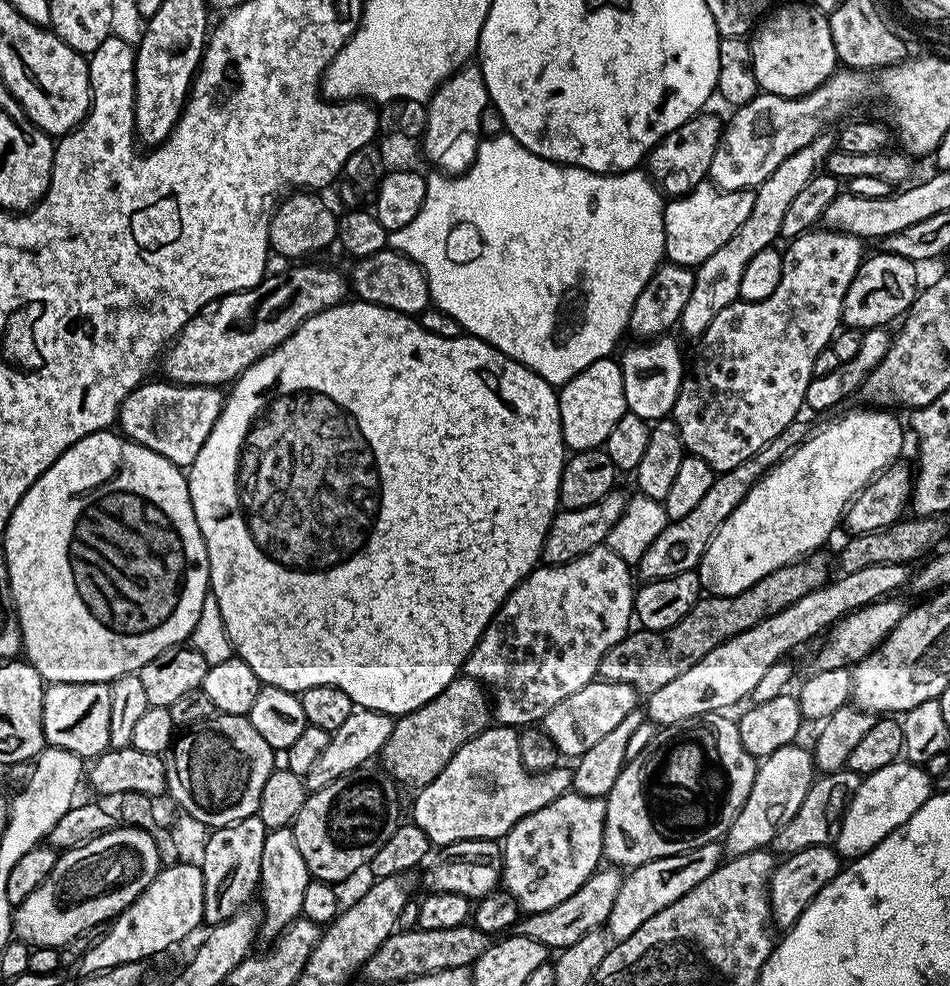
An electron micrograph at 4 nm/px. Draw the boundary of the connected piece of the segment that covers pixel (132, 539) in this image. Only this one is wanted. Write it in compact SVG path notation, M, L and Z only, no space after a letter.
M112 430L90 434L74 442L74 446L62 453L36 479L34 486L26 490L14 514L10 514L2 536L2 551L6 554L6 566L10 574L10 590L16 603L20 633L24 639L22 652L28 663L34 666L34 670L38 670L38 674L48 684L108 684L128 672L139 673L140 668L146 666L146 662L158 658L162 650L183 645L191 637L194 622L198 622L198 614L202 614L202 602L210 594L206 542L202 538L202 530L198 530L198 518L194 518L187 475L166 458L162 458L162 454L154 454L154 450L146 450L146 446L135 444L133 440Z

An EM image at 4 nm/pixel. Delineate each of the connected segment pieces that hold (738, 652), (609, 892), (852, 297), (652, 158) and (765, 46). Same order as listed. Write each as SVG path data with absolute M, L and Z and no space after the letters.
M882 562L878 566L865 566L862 570L846 572L837 577L837 580L836 577L829 579L823 588L798 598L798 602L786 606L778 614L759 620L750 630L723 640L702 658L702 662L690 666L690 670L678 674L678 678L672 679L666 686L647 693L647 719L651 723L653 720L660 728L669 728L711 712L732 710L728 708L734 707L739 700L747 701L751 697L754 686L762 682L766 670L783 661L787 652L794 651L799 644L814 639L816 635L819 637L827 633L843 616L891 597L903 584L905 587L910 580L910 568L907 564Z
M616 866L601 867L587 880L566 902L558 902L558 906L550 906L550 910L531 913L523 921L523 935L534 938L541 946L549 950L559 950L574 946L582 934L603 929L610 918L610 910L614 910L614 902L618 898L618 890L622 890L625 873Z
M883 250L877 252L877 256L869 255L861 263L854 274L854 282L850 282L850 290L846 290L842 320L849 328L867 330L891 325L891 320L899 321L916 301L917 261L907 260Z
M697 114L678 130L666 134L646 157L646 171L665 197L685 196L705 183L716 147L721 142L722 125L718 117L704 115Z
M808 2L788 4L785 8L780 6L767 13L759 21L750 43L754 74L760 83L761 93L804 96L814 91L819 84L825 84L838 68L828 16Z

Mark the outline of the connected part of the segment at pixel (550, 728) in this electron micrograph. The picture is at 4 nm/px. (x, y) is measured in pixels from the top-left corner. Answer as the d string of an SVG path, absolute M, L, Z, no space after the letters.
M595 680L569 698L558 702L557 706L544 716L542 727L550 734L550 738L554 739L554 744L558 746L563 757L579 758L607 735L609 730L614 730L614 726L618 726L618 722L622 722L626 714L637 711L636 699L638 693L630 686Z

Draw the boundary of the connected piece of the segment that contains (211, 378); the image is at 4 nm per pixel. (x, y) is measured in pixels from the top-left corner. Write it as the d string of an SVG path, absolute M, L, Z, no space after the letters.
M300 262L295 266L288 266L281 276L269 275L258 286L248 288L245 292L231 292L230 295L207 304L193 320L186 322L179 336L163 353L162 365L164 364L164 372L168 375L165 377L174 384L231 385L253 362L261 360L267 352L286 342L286 338L290 338L290 334L294 334L294 330L298 330L302 322L335 304L345 303L347 296L344 295L349 295L350 292L345 273L343 276L332 268L312 263L316 262Z

